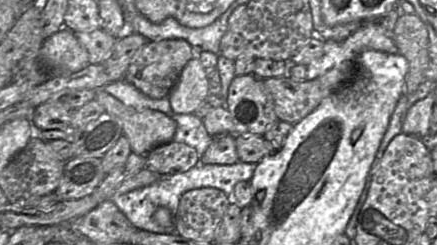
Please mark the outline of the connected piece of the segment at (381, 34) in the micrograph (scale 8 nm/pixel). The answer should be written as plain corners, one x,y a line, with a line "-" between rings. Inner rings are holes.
362,20
363,24
348,38
337,42
326,40
324,54
307,66
306,80
313,80
342,61
356,61
364,50
377,50
396,54
399,52
392,36
380,25
379,20

